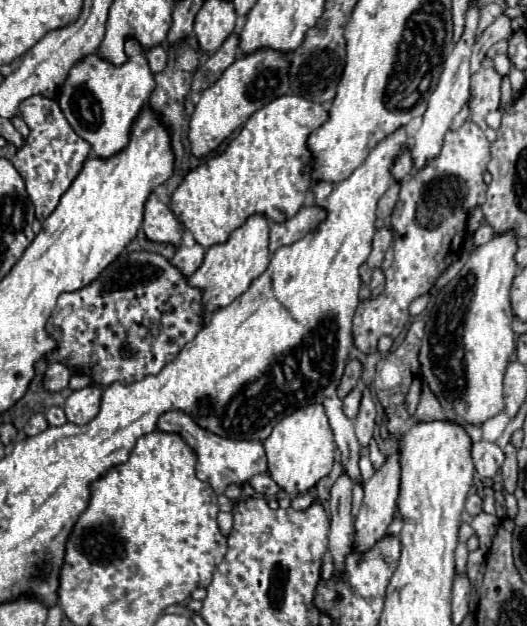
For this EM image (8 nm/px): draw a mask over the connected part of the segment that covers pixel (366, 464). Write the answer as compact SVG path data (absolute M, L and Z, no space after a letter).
M363 448L361 450L361 458L359 458L359 468L361 468L361 476L363 476L363 482L367 482L371 476L373 476L373 466L371 466L371 460L369 460L369 450Z

